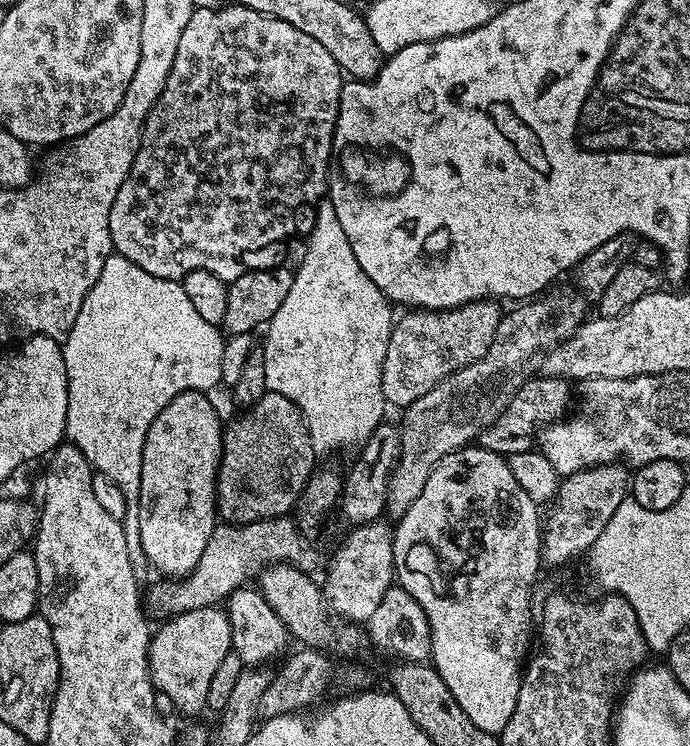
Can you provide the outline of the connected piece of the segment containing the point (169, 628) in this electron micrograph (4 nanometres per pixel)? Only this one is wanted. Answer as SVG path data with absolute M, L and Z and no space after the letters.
M216 606L190 610L186 613L178 613L171 618L165 619L160 629L152 632L152 640L148 644L148 669L152 675L152 684L157 693L164 696L180 712L192 716L195 712L204 712L208 707L207 695L210 694L210 682L214 674L222 665L222 660L232 651L232 635L230 626L226 626L228 613L224 611L221 616L216 616Z

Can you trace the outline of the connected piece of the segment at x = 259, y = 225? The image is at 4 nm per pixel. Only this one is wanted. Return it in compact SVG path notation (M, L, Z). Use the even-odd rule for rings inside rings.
M228 2L225 8L197 7L182 31L165 89L146 118L130 174L126 174L126 182L122 182L118 198L114 198L114 206L110 210L113 249L119 255L130 258L134 266L142 266L146 274L154 274L154 278L183 281L184 276L194 270L210 270L210 274L218 274L218 278L225 282L242 278L249 267L248 252L260 252L295 232L303 233L315 220L317 207L328 191L330 161L334 156L332 139L340 113L340 92L345 83L345 77L330 50L326 50L322 42L310 38L310 34L298 30L298 26L290 26L290 22L282 22L282 18L262 14L234 2Z

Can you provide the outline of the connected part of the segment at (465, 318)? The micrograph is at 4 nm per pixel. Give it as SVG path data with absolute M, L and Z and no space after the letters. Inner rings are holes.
M492 298L473 300L471 304L464 304L460 308L446 308L443 310L408 310L405 316L395 321L390 334L390 346L386 346L386 358L382 362L382 394L389 405L397 410L410 407L422 394L434 390L448 377L462 370L467 364L480 360L494 340L502 315L497 301Z

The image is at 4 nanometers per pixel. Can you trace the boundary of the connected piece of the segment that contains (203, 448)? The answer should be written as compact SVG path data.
M183 392L175 396L171 402L162 410L162 414L158 414L158 418L154 418L154 422L150 422L150 430L146 434L146 446L142 446L142 486L140 487L140 505L138 506L138 548L144 551L144 556L161 572L159 574L164 578L181 578L190 575L198 560L203 557L203 550L206 544L210 542L212 532L218 523L216 515L216 475L218 474L218 466L220 465L220 455L222 454L222 442L224 441L224 428L222 420L220 424L220 416L216 413L214 405L208 401L209 397L203 392Z

